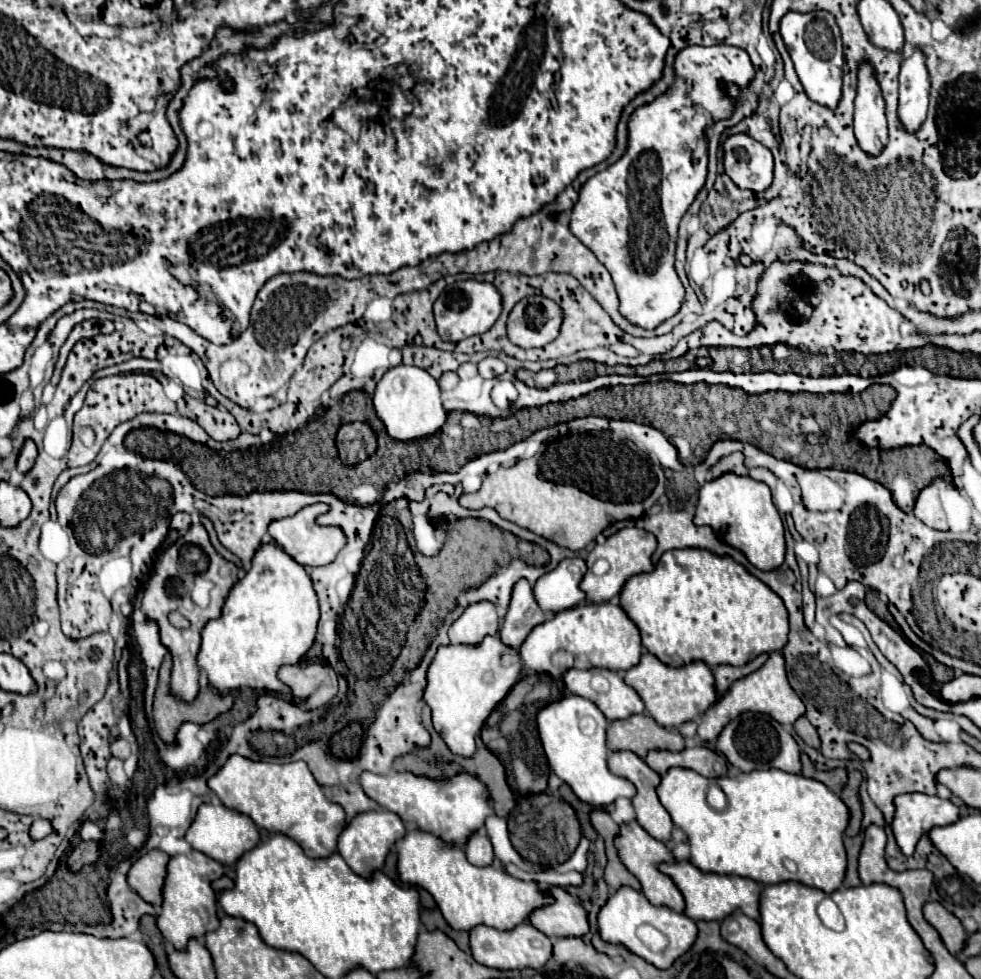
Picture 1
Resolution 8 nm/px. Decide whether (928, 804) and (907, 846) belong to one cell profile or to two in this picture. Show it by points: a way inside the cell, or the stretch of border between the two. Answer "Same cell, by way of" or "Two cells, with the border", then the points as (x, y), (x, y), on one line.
Same cell, by way of (907, 841)

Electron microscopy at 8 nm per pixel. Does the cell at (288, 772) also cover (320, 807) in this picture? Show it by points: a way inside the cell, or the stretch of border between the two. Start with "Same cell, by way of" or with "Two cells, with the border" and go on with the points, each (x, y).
Same cell, by way of (319, 799)

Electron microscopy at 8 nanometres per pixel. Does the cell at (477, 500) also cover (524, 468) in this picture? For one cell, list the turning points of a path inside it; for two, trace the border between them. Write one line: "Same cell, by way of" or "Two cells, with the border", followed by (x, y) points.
Same cell, by way of (500, 483)

